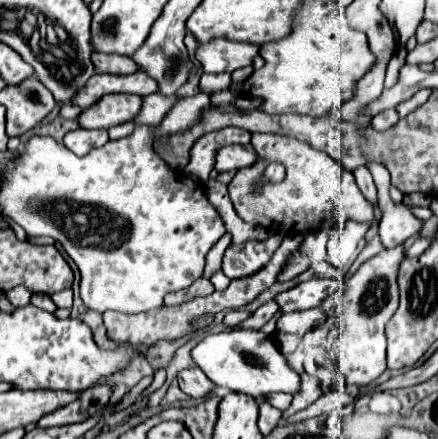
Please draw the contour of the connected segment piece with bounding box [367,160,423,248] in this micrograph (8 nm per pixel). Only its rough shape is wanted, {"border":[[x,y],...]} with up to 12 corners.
{"border":[[367,162],[373,174],[383,218],[379,236],[385,248],[395,248],[421,230],[407,206],[389,198],[387,168]]}

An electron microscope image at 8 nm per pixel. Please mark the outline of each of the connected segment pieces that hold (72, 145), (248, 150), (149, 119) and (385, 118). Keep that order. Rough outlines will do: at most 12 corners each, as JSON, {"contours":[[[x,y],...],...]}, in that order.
{"contours":[[[77,128],[61,140],[77,156],[103,146],[107,130]],[[251,144],[221,148],[217,172],[249,168],[259,160]],[[143,96],[137,124],[159,124],[177,100]],[[383,110],[373,116],[371,126],[377,132],[385,132],[395,126],[397,112]]]}

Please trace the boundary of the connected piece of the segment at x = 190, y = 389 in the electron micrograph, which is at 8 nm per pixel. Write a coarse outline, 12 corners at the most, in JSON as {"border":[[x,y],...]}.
{"border":[[199,368],[181,370],[179,386],[191,398],[215,388]]}

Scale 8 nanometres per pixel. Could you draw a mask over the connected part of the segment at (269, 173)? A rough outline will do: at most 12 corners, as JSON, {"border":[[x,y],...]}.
{"border":[[267,164],[265,180],[281,182],[285,178],[283,164]]}

